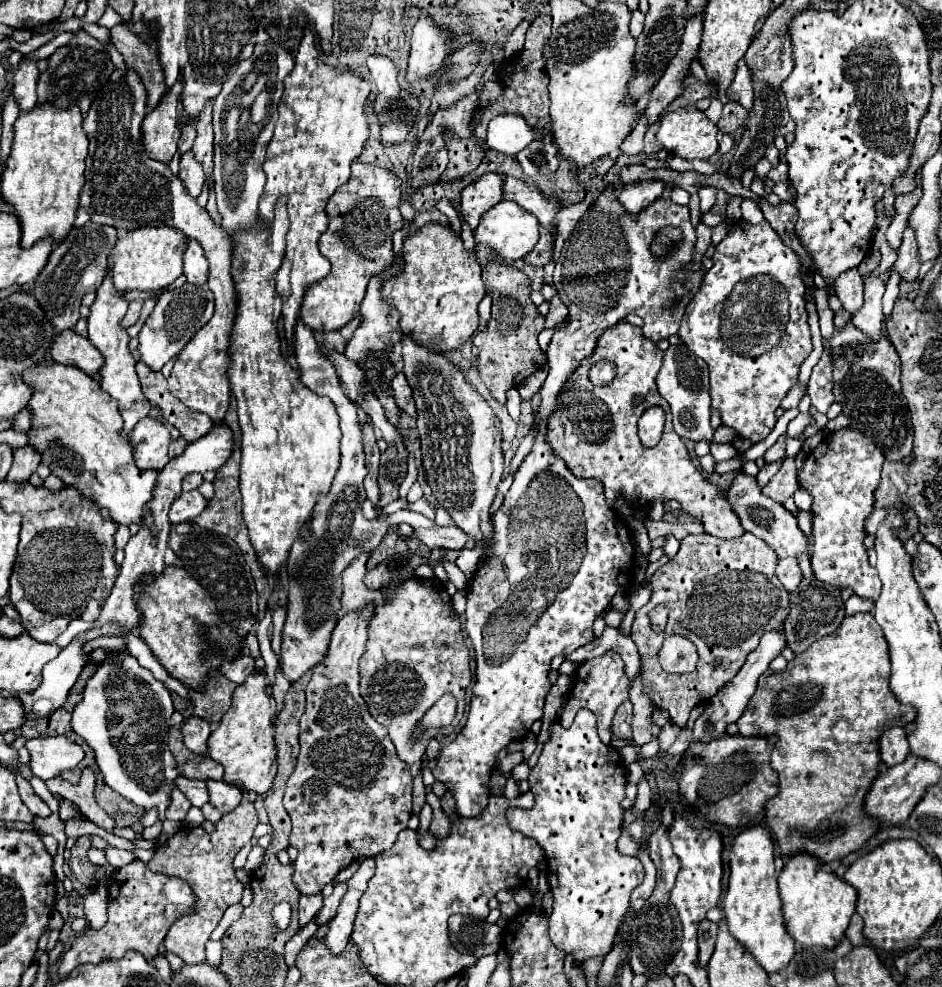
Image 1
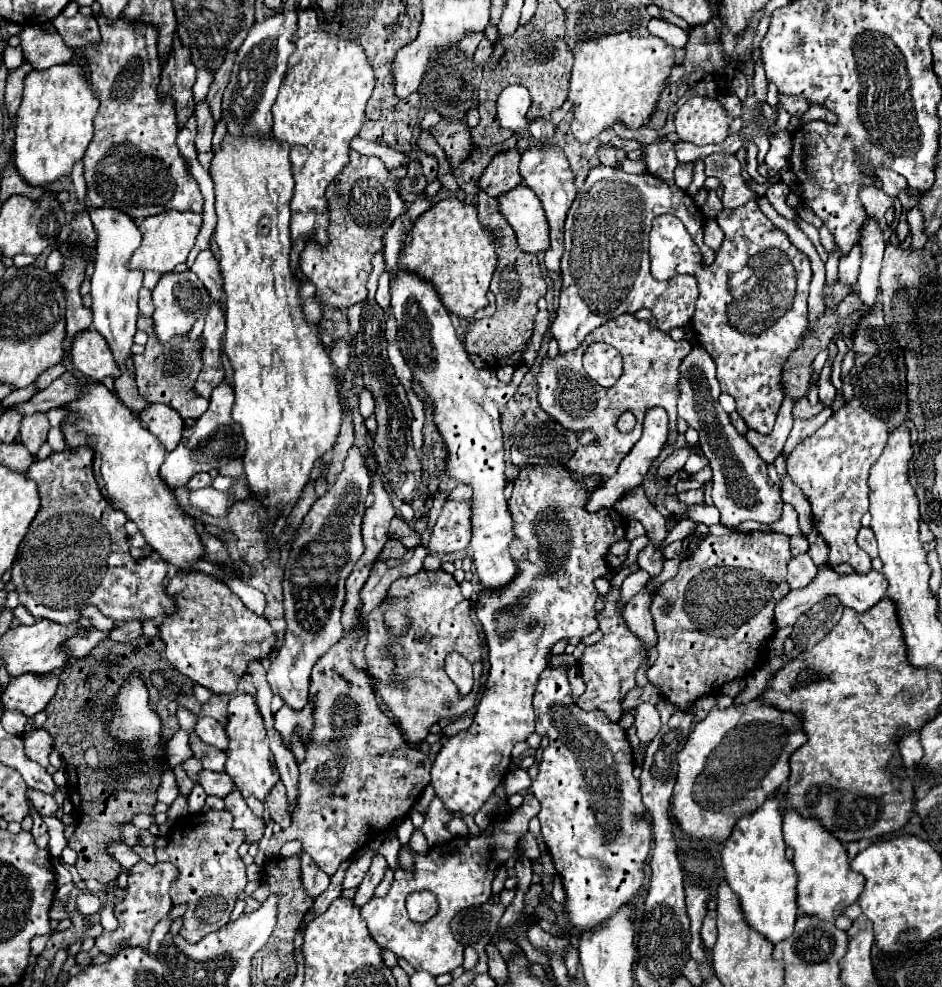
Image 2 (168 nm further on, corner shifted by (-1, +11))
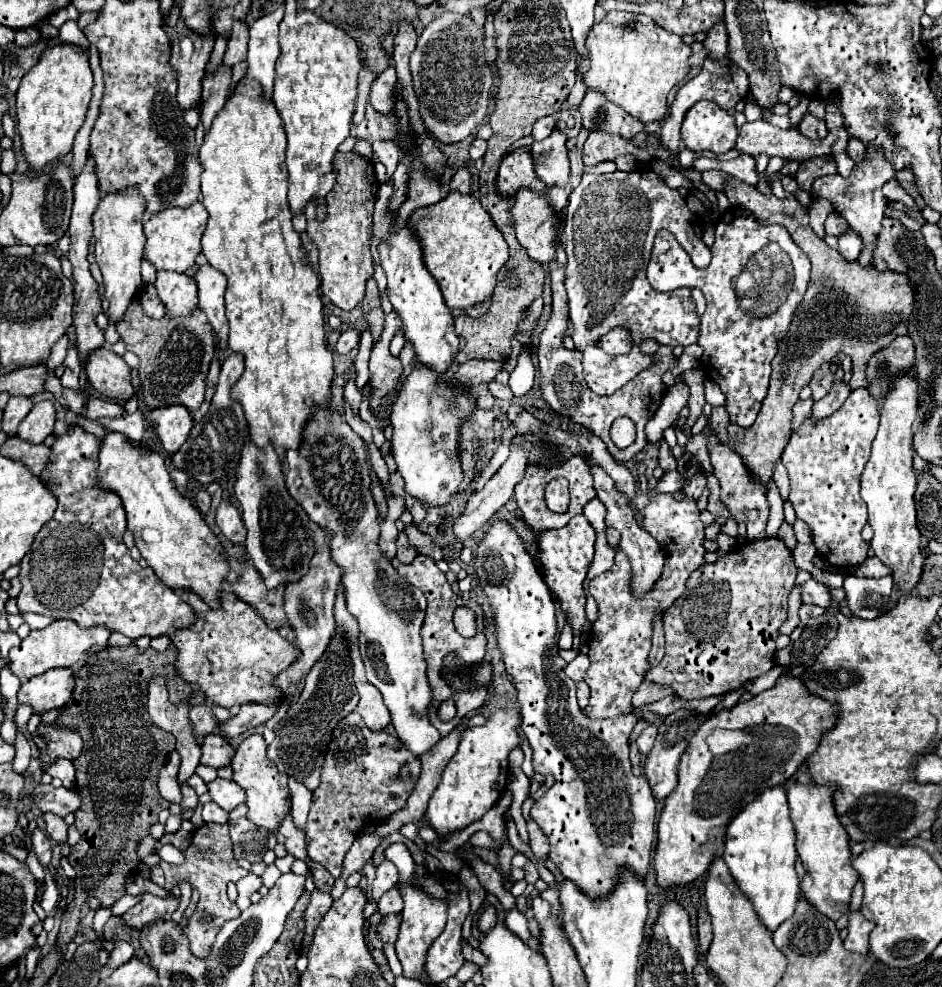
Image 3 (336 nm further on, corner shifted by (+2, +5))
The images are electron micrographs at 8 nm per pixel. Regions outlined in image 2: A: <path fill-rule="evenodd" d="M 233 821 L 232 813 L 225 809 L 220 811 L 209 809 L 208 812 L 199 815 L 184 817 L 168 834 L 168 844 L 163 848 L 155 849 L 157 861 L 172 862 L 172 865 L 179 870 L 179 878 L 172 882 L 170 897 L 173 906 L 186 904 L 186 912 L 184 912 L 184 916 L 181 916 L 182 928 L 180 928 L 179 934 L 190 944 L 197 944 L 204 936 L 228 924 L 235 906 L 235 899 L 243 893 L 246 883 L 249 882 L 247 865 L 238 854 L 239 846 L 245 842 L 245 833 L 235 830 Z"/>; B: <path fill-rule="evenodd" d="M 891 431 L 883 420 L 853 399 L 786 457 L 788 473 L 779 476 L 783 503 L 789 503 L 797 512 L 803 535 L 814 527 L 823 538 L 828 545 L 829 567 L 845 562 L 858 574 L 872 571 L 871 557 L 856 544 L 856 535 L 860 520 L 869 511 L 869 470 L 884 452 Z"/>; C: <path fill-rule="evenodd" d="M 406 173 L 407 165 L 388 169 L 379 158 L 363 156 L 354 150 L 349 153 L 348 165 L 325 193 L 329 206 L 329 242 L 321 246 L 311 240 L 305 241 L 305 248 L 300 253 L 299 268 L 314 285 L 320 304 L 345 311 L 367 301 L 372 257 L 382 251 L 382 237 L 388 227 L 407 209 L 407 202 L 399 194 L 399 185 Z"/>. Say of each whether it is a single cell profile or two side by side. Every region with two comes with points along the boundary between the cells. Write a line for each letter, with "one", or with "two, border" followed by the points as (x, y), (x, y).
A: one
B: two, border (787, 473), (809, 504), (813, 526)
C: one

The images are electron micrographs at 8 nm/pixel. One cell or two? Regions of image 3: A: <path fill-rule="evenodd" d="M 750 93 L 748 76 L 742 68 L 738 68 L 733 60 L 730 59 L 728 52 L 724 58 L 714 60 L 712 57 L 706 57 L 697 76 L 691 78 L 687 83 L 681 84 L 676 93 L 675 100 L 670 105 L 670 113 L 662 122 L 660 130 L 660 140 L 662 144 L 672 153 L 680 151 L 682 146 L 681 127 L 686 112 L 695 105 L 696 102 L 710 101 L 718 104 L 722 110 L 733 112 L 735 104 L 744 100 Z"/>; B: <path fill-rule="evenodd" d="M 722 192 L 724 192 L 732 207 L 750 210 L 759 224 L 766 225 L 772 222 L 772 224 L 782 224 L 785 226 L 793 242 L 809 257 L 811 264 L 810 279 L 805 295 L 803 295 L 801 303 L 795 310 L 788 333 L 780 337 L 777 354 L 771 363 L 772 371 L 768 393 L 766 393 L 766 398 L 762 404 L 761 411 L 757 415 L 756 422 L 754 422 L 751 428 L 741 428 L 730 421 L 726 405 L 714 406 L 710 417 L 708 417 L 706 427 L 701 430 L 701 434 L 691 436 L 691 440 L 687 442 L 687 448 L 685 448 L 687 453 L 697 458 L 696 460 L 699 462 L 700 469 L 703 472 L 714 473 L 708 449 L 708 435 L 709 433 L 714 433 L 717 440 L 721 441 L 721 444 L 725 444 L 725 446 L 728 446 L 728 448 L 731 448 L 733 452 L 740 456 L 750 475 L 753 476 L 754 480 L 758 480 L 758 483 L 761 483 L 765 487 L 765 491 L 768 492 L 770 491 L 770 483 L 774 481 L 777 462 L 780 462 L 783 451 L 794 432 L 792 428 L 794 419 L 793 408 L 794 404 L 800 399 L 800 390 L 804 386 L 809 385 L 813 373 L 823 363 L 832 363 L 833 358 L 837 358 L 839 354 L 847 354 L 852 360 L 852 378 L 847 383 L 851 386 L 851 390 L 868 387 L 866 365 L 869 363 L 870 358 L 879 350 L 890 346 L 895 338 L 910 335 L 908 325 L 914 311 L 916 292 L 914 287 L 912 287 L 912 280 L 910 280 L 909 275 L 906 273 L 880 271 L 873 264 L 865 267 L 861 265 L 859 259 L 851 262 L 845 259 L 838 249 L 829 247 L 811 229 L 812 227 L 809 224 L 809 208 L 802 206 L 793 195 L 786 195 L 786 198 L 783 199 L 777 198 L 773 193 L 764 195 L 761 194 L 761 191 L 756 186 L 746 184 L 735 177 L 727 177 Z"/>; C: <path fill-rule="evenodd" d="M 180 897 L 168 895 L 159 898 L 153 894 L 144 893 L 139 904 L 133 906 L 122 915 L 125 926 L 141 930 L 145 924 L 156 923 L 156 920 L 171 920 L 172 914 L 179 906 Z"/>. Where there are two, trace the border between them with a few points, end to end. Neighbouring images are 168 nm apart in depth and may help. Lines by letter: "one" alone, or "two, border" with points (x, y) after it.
A: one
B: one
C: one

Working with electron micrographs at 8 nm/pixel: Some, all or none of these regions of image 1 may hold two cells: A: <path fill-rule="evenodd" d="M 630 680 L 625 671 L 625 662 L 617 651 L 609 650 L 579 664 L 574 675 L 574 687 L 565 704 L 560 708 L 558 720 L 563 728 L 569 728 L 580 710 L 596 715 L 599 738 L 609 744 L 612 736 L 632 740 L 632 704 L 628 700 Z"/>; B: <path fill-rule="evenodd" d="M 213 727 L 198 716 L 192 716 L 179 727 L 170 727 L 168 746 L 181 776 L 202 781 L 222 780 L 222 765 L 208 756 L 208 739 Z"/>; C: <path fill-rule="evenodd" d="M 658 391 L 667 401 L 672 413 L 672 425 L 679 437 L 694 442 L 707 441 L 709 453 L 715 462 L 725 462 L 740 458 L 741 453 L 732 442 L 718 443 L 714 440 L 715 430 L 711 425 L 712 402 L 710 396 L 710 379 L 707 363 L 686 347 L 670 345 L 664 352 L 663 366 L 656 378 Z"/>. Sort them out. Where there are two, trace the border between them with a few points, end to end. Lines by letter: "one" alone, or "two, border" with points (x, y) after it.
A: two, border (627, 700), (614, 712), (611, 722), (613, 735)
B: two, border (180, 726), (183, 743), (196, 754), (207, 755)
C: one

